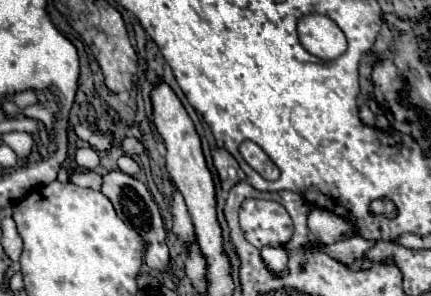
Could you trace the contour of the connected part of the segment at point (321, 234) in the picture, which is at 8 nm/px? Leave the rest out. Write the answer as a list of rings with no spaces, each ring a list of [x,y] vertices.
[[[312,206],[308,214],[308,230],[312,238],[320,244],[332,244],[338,240],[344,240],[354,234],[354,224],[350,220],[344,220],[328,210]]]

